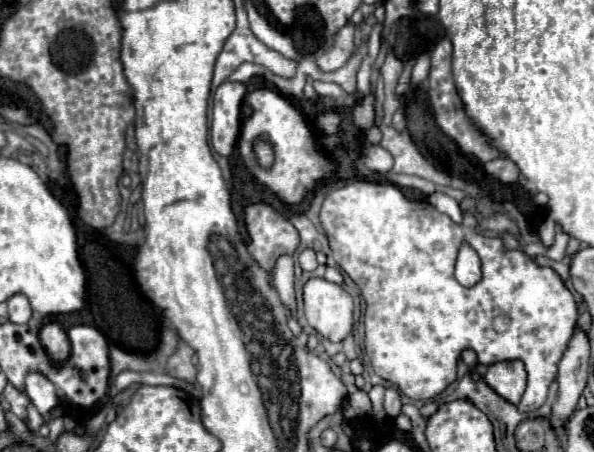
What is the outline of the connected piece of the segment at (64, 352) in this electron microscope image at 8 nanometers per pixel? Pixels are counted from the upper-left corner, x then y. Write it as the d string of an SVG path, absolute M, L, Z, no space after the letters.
M60 322L44 324L40 330L40 340L50 358L58 358L60 362L66 362L66 358L70 356L70 340Z

